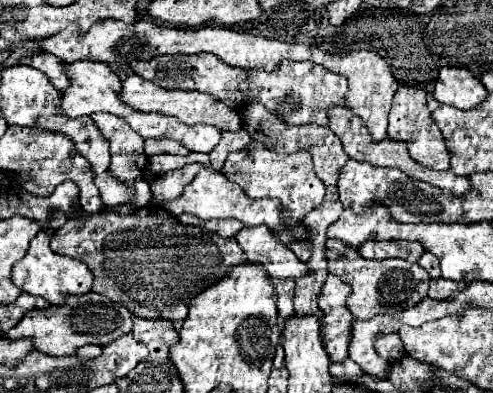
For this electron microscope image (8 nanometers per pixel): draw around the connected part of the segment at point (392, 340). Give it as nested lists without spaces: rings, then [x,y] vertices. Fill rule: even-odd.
[[[385,334],[377,340],[377,352],[381,354],[381,358],[395,360],[397,356],[403,354],[403,346],[401,346],[401,338],[399,334]]]

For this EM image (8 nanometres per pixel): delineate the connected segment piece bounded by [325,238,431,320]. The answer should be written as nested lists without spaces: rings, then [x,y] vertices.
[[[327,238],[325,258],[327,258],[329,274],[339,276],[343,282],[347,282],[351,286],[353,292],[347,298],[347,308],[351,310],[351,314],[355,318],[361,318],[361,320],[373,318],[377,314],[403,312],[405,308],[421,302],[429,292],[431,276],[417,262],[409,262],[403,258],[385,258],[379,262],[367,260],[367,258],[359,256],[359,252],[355,248],[351,248],[349,244],[335,240],[335,238]]]

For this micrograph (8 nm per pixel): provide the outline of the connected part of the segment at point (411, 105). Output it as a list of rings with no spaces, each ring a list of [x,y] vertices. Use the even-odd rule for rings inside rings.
[[[401,86],[391,104],[389,112],[389,130],[387,136],[391,140],[401,140],[409,146],[409,154],[425,168],[431,170],[449,170],[449,152],[445,148],[441,130],[437,128],[435,120],[431,118],[431,112],[427,108],[427,92],[417,86]]]

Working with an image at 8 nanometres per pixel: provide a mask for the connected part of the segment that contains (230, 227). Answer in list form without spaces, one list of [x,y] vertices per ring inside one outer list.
[[[207,220],[201,224],[205,230],[213,230],[213,232],[219,232],[221,236],[235,236],[237,230],[243,228],[243,222],[239,220]]]

